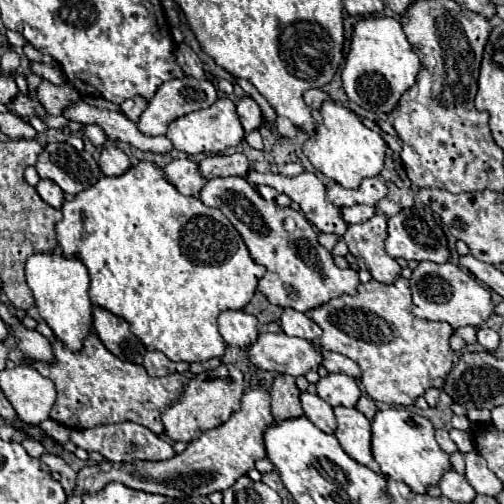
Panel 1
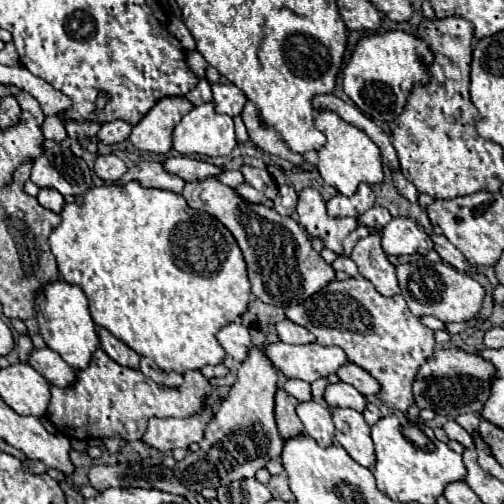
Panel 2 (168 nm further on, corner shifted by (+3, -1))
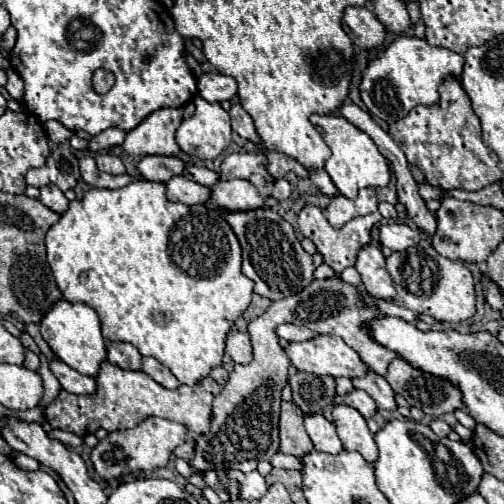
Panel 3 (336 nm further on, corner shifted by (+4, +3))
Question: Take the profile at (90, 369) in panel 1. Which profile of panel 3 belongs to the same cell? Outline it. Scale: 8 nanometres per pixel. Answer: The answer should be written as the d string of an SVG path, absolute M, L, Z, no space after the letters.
M103 361L97 373L97 391L91 395L73 395L61 393L53 399L47 409L45 417L53 429L71 431L79 437L95 433L97 429L105 429L107 433L125 431L139 425L145 417L165 417L177 423L187 425L191 433L205 433L209 429L211 417L211 403L219 395L221 387L211 377L201 379L197 385L181 385L177 389L165 389L163 385L155 383L143 371L125 371L119 365Z

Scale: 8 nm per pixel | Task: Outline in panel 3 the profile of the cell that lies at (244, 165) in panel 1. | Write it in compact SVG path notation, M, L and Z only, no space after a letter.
M145 155L139 165L137 171L141 173L143 179L147 181L159 181L159 183L167 183L171 177L181 175L183 169L187 167L187 163L181 157L167 157L167 155Z

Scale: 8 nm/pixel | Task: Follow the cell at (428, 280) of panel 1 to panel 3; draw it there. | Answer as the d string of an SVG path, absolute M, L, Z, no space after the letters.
M415 245L397 251L387 259L387 269L397 289L397 305L431 315L437 321L465 321L475 313L475 281L473 273L459 261L441 257L431 245Z

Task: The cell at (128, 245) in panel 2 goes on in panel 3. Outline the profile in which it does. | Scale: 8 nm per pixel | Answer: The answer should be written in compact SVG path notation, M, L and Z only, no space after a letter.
M135 181L123 189L89 189L81 201L71 201L69 209L61 215L61 219L47 231L47 261L55 275L55 281L63 293L63 299L71 303L87 303L93 307L101 319L103 337L111 341L125 341L139 349L141 355L155 357L161 365L165 365L181 383L195 385L199 379L207 377L209 371L221 365L225 351L225 335L231 331L235 319L249 307L253 295L253 281L241 273L241 245L229 227L229 223L215 211L205 205L183 205L167 199L167 187L155 181Z

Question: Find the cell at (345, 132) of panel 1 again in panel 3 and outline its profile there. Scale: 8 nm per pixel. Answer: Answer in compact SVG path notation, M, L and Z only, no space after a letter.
M337 113L311 115L309 121L321 131L325 143L331 149L331 157L325 163L325 171L329 173L331 181L337 185L341 195L345 195L349 199L355 199L357 191L363 189L363 187L385 187L389 183L389 179L391 179L389 163L379 153L375 141L367 133L353 127L345 117L339 117Z

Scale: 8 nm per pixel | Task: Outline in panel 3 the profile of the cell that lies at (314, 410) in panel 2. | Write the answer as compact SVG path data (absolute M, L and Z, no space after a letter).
M311 413L305 415L305 431L311 437L313 445L317 451L325 451L325 453L339 453L343 449L337 433L335 433L335 425L331 421L327 421L321 413Z

